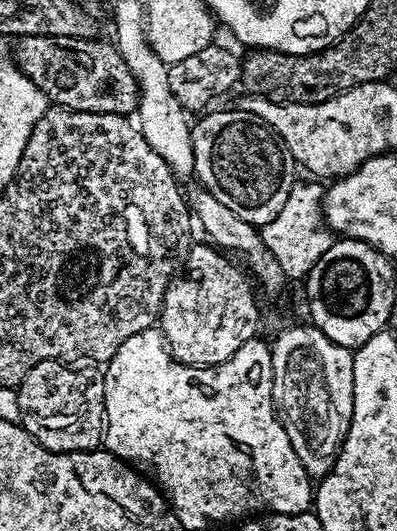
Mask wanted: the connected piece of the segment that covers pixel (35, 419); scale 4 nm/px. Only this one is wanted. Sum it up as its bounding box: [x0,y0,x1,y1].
[16,359,106,451]

